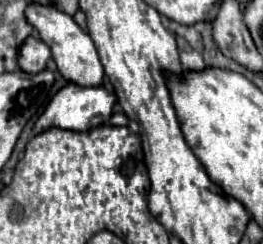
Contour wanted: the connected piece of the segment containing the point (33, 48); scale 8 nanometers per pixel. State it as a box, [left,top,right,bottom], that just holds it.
[19,35,51,73]

